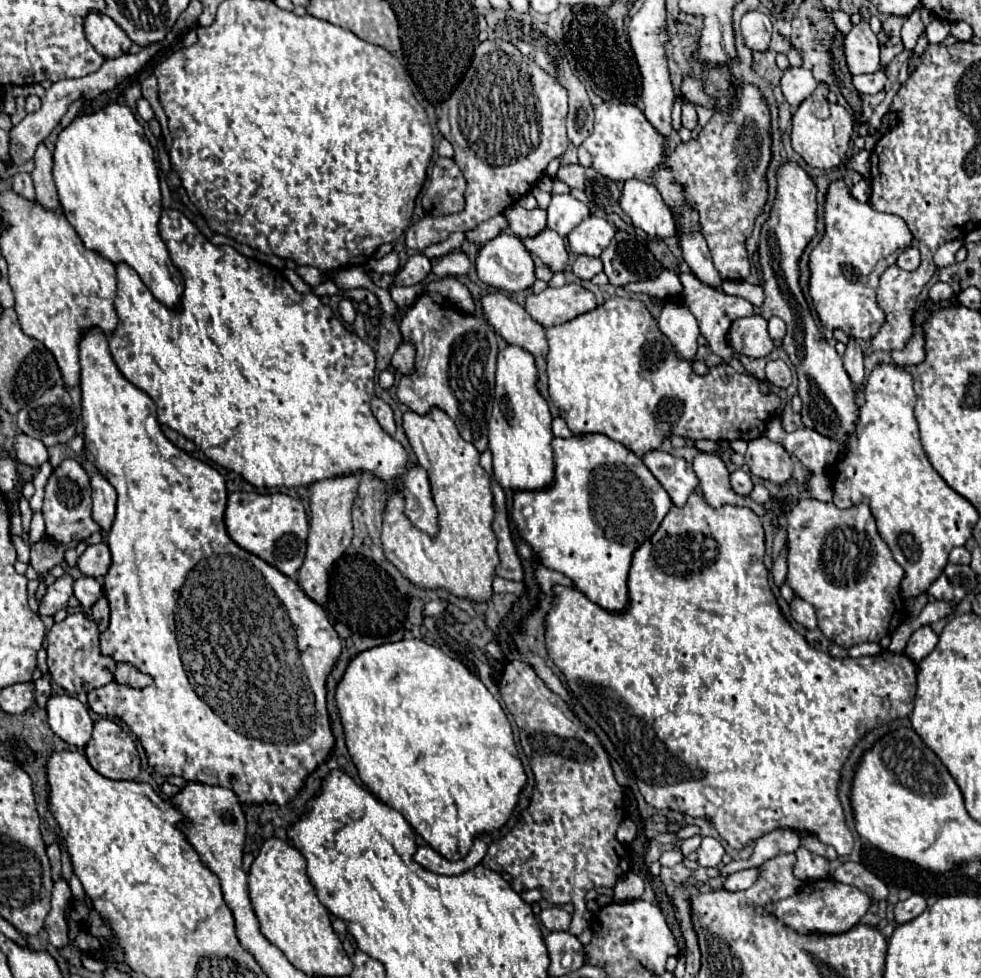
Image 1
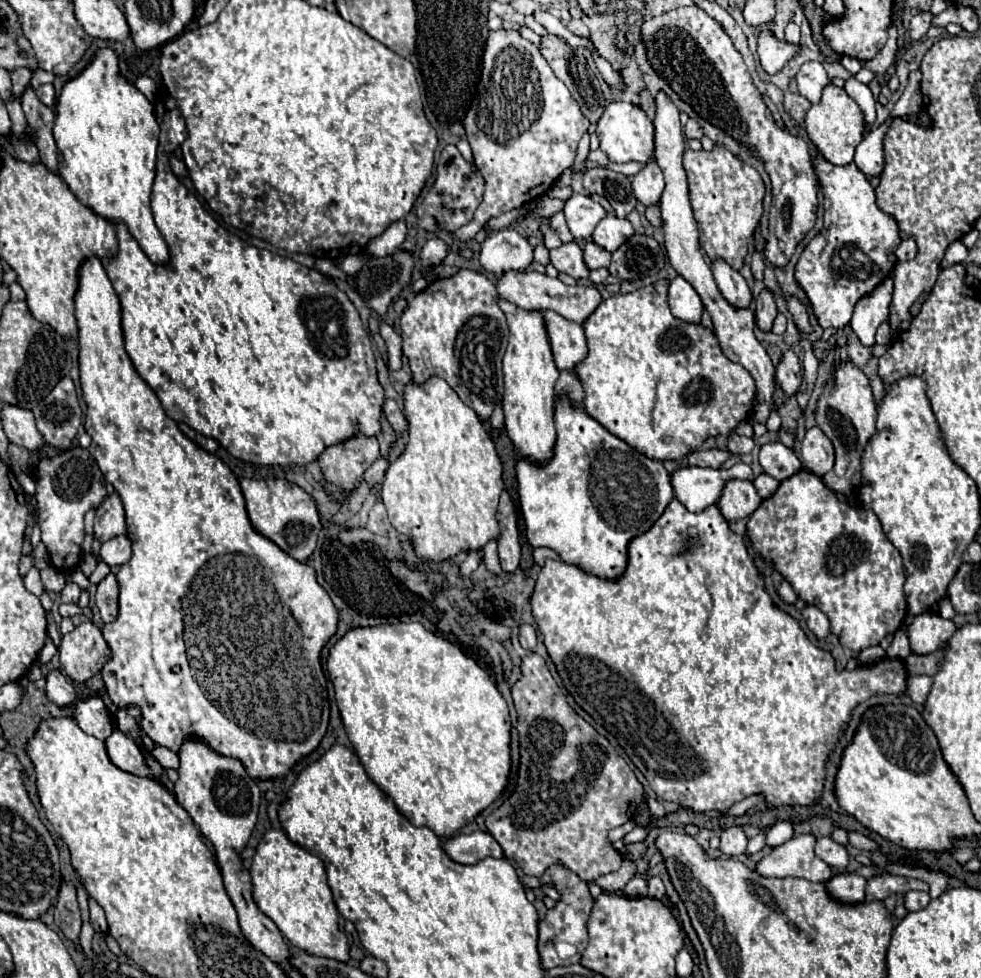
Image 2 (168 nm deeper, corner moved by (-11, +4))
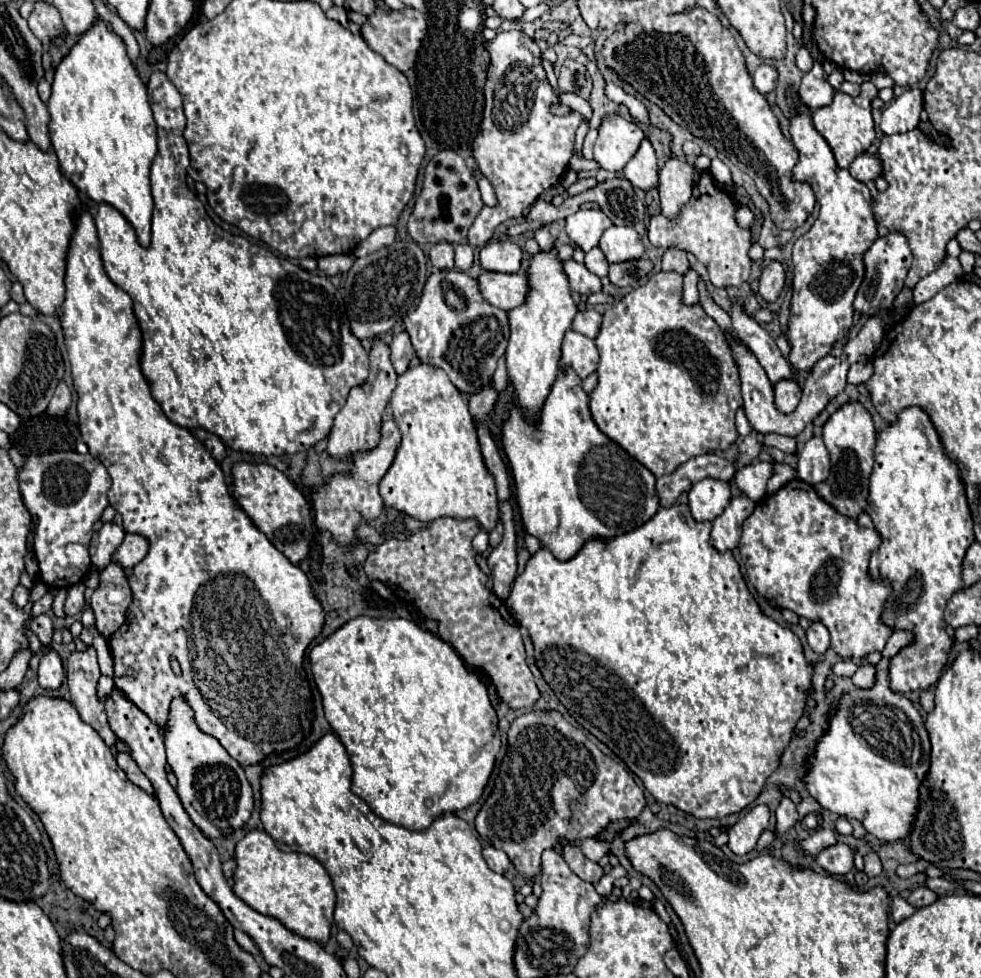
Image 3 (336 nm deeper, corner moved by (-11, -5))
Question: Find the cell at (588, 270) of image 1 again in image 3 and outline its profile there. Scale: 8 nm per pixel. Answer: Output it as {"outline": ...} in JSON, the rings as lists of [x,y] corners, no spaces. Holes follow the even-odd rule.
{"outline":[[[593,247],[589,253],[585,253],[585,267],[591,273],[595,273],[597,277],[605,277],[607,275],[609,263],[607,263],[607,259],[605,259],[605,255],[603,255],[603,251],[599,247]]]}

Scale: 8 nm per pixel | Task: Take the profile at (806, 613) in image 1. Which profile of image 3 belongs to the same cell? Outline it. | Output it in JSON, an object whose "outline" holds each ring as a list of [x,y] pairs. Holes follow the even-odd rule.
{"outline":[[[815,621],[807,629],[807,643],[815,653],[825,653],[829,649],[829,631],[823,623]]]}

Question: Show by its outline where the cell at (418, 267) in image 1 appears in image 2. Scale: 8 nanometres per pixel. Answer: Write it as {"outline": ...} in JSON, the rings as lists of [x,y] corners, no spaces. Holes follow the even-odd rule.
{"outline":[[[431,238],[431,240],[427,240],[427,244],[421,250],[423,264],[425,266],[437,266],[443,262],[447,252],[449,252],[449,246],[441,238]]]}

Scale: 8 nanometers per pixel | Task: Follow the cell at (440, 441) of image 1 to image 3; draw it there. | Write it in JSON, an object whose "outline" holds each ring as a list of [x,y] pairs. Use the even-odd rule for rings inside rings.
{"outline":[[[425,363],[407,369],[397,377],[391,407],[403,439],[393,465],[379,483],[385,507],[401,509],[421,523],[439,517],[475,519],[479,529],[491,531],[499,521],[495,477],[485,467],[467,399],[447,379],[447,373]]]}

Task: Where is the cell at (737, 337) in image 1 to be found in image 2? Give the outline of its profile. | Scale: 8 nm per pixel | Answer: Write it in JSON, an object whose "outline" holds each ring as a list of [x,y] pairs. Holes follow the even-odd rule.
{"outline":[[[767,288],[757,296],[755,300],[757,304],[757,324],[761,330],[769,332],[771,330],[771,324],[777,316],[777,306],[775,306],[775,298],[773,298],[773,292],[769,292]]]}

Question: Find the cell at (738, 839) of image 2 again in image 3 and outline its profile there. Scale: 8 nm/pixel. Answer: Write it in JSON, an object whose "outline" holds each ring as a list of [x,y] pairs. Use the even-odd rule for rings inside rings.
{"outline":[[[755,805],[737,825],[733,825],[729,829],[729,849],[735,853],[735,855],[745,855],[749,853],[759,835],[765,831],[769,823],[769,809],[765,805]]]}

